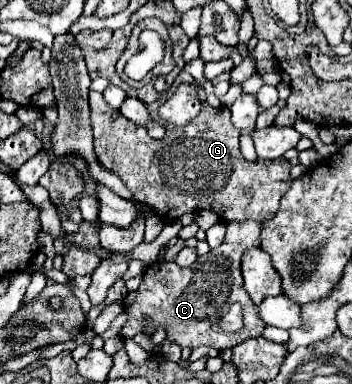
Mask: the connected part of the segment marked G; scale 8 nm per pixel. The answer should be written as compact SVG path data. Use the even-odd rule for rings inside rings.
M185 71L179 75L181 83L197 85L203 109L185 127L173 127L163 123L169 133L175 131L175 139L169 137L157 141L147 135L145 129L135 127L117 109L111 109L101 93L89 93L91 127L95 137L95 155L99 163L121 177L133 197L149 205L163 221L179 219L183 213L195 213L209 209L219 215L223 223L234 221L267 221L275 217L283 193L291 187L289 161L247 161L239 151L239 131L231 127L229 109L213 109L205 101L203 87Z

